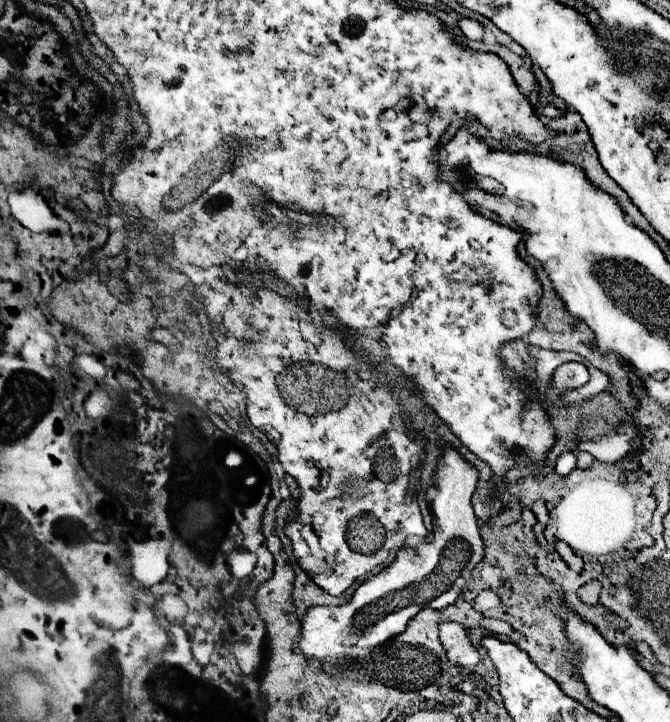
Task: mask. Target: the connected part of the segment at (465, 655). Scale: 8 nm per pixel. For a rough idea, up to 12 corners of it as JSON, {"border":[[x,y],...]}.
{"border":[[442,622],[440,640],[452,664],[478,664],[462,624]]}

